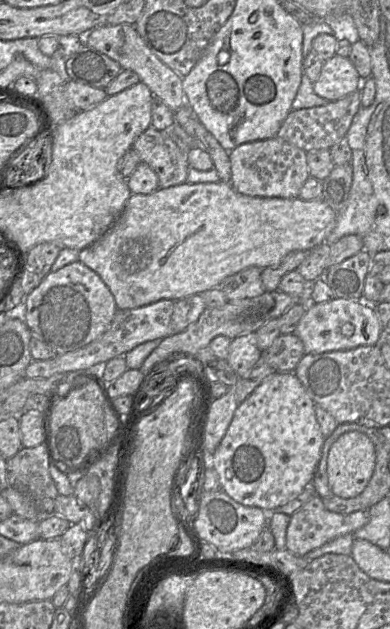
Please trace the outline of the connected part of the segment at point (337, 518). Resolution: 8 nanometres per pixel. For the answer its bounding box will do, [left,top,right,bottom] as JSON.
[286,495,369,556]

